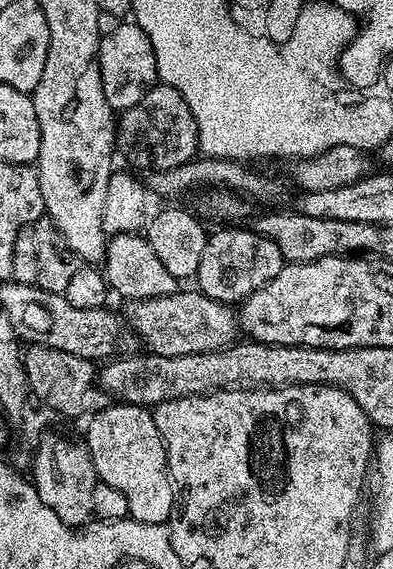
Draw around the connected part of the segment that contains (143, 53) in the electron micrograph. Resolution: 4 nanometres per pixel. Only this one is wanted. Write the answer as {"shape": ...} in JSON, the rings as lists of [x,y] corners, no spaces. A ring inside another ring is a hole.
{"shape":[[[126,19],[98,42],[98,65],[102,76],[102,90],[111,109],[126,110],[140,102],[158,81],[156,55],[148,35],[133,20]],[[123,24],[123,25],[122,25]],[[110,33],[110,34],[109,34]]]}

